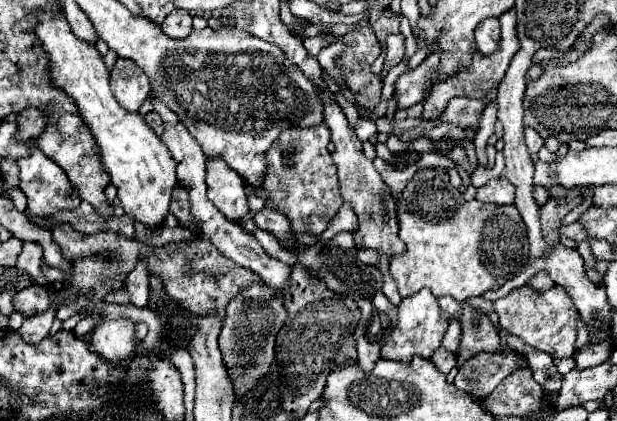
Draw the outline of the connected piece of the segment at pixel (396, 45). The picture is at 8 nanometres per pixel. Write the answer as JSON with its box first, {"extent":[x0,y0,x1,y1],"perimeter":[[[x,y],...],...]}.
{"extent":[378,33,404,83],"perimeter":[[[398,33],[398,35],[388,35],[386,47],[388,47],[388,55],[386,55],[386,61],[384,61],[384,69],[382,69],[380,75],[378,75],[382,83],[384,83],[386,73],[388,73],[392,67],[396,67],[396,65],[402,61],[402,57],[404,57],[404,35],[402,35],[402,33]]]}

